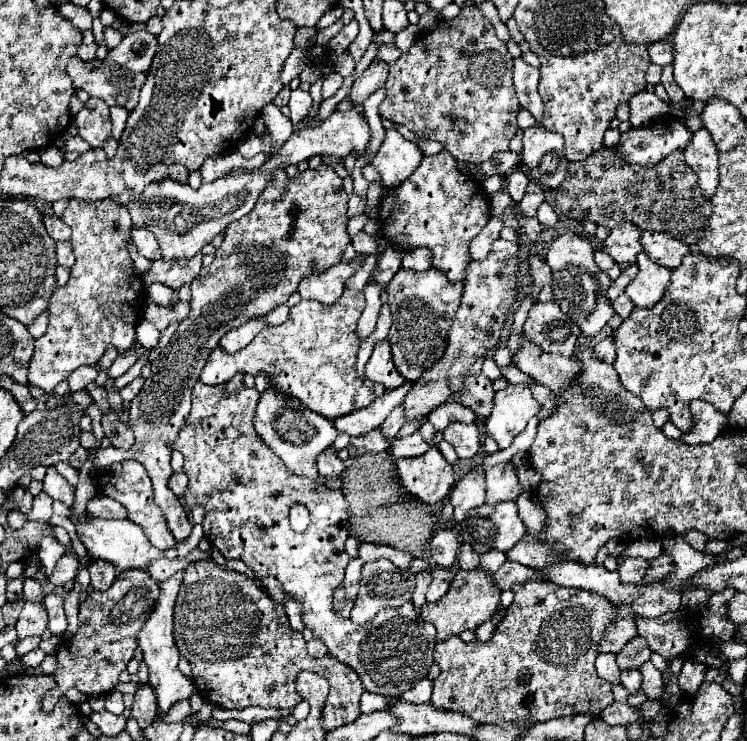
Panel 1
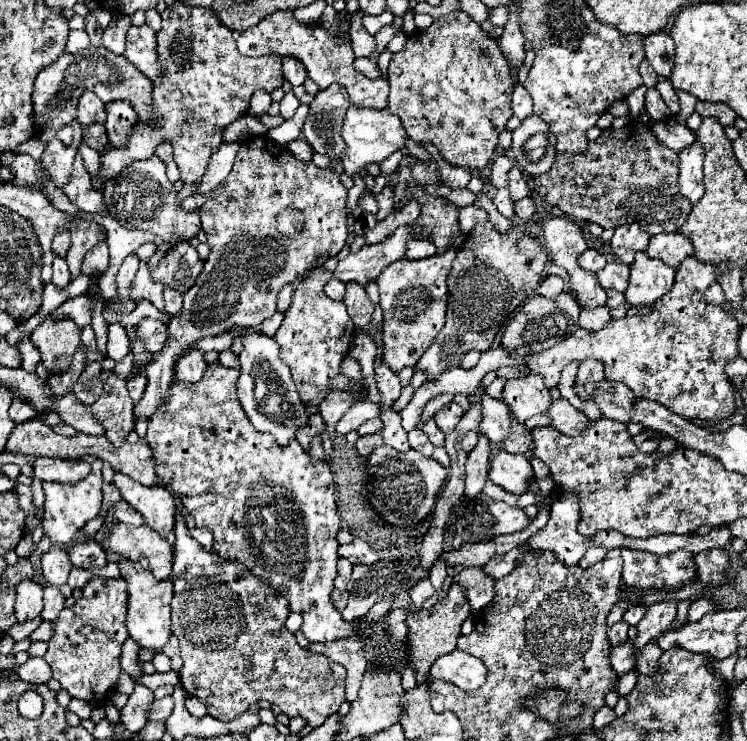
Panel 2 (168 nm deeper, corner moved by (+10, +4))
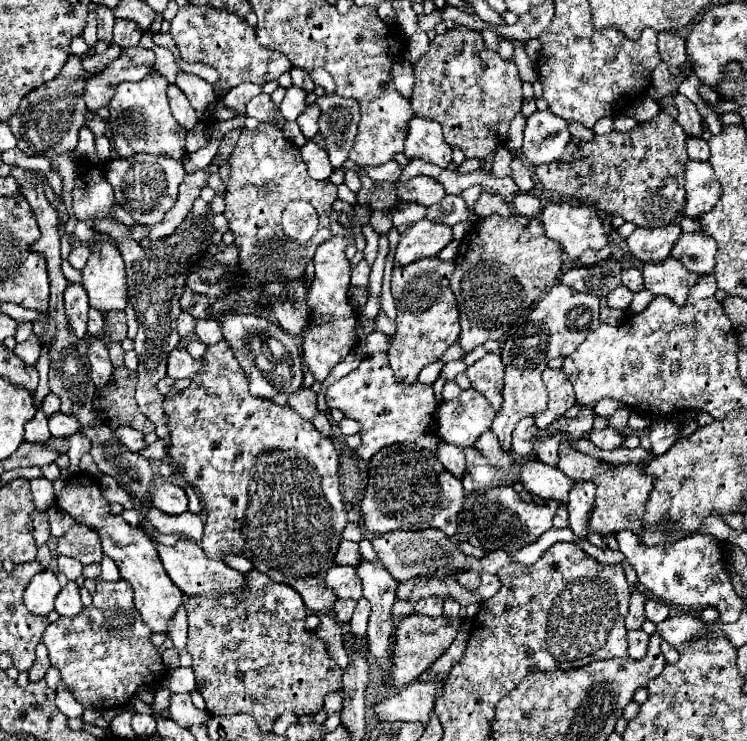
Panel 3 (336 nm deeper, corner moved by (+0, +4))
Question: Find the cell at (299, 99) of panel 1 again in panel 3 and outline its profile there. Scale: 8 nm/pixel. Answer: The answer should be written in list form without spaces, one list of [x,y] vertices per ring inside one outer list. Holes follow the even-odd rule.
[[[288,87],[286,89],[286,95],[284,95],[284,101],[280,103],[280,111],[282,115],[286,117],[286,121],[296,121],[298,115],[306,109],[306,93],[298,87]]]

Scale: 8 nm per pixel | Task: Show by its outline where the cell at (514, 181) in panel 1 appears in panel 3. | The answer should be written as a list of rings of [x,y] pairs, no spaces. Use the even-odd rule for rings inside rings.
[[[498,147],[494,153],[494,159],[492,159],[492,173],[496,177],[510,177],[512,159],[514,159],[514,155],[512,155],[512,151],[508,151],[508,147]]]

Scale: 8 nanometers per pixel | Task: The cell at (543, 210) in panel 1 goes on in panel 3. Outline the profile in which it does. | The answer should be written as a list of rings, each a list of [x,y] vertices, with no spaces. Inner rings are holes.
[[[520,193],[516,195],[516,199],[512,201],[512,207],[518,215],[526,215],[526,217],[534,217],[540,213],[540,199],[530,195],[530,193]]]

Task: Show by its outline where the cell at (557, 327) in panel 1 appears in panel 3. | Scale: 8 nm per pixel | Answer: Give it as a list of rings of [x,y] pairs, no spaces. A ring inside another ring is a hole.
[[[554,285],[546,297],[530,311],[520,329],[502,345],[502,363],[506,367],[504,377],[504,403],[496,419],[492,421],[492,433],[498,437],[504,451],[510,449],[510,433],[522,417],[532,417],[546,407],[546,391],[542,385],[542,371],[550,359],[570,355],[586,339],[588,331],[600,325],[600,299],[590,293],[578,293],[564,285]]]

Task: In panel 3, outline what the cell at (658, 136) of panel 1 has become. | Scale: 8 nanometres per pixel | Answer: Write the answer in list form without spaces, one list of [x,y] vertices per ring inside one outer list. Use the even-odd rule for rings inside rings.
[[[686,137],[686,147],[688,147],[688,157],[696,159],[696,161],[708,161],[710,157],[710,147],[706,143],[706,139],[702,137]]]

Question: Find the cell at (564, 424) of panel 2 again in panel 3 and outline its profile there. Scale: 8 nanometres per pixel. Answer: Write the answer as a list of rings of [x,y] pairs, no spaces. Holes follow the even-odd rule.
[[[606,427],[606,429],[602,429],[602,431],[596,431],[596,429],[592,429],[590,433],[588,433],[588,439],[596,445],[596,447],[600,447],[600,449],[616,449],[616,447],[620,447],[622,445],[622,435],[618,433],[618,431],[614,431],[612,427]]]

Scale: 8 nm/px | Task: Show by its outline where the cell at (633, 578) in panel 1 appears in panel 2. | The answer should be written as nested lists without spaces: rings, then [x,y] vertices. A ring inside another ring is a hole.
[[[618,547],[624,559],[621,579],[623,584],[636,589],[664,589],[686,585],[696,573],[694,555],[688,551],[674,551],[670,555],[656,555],[642,549]]]

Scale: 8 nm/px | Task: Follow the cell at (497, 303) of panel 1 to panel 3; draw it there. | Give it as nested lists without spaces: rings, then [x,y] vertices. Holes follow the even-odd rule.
[[[490,215],[472,223],[460,241],[454,263],[456,271],[450,279],[450,289],[456,295],[460,311],[462,331],[458,345],[468,355],[488,339],[502,339],[524,307],[540,301],[550,285],[558,283],[564,257],[560,243],[546,237],[538,217]]]

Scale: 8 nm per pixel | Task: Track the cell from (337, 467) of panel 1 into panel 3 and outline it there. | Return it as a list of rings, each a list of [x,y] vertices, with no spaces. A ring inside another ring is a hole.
[[[302,387],[288,403],[302,419],[308,419],[308,421],[314,419],[314,413],[316,413],[316,393],[314,391]]]

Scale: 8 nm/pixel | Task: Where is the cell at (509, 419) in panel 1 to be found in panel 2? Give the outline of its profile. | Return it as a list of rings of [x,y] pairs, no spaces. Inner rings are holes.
[[[534,373],[524,379],[506,381],[504,399],[510,403],[512,417],[520,423],[524,423],[528,417],[544,413],[552,403],[550,389],[544,385],[542,375]]]

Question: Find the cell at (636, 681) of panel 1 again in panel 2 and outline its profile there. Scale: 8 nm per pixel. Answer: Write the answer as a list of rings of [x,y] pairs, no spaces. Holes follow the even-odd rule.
[[[626,639],[626,643],[620,643],[620,645],[614,645],[614,647],[612,647],[610,661],[612,661],[614,671],[616,671],[620,677],[622,677],[624,673],[628,673],[628,671],[634,669],[636,655],[634,655],[634,645],[630,643],[630,639]]]

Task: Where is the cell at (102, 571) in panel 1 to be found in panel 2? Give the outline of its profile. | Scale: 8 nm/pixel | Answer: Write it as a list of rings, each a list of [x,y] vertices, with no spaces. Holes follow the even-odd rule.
[[[96,539],[88,541],[74,541],[72,545],[66,547],[72,565],[82,567],[82,569],[96,569],[106,565],[106,553],[102,547],[96,543]]]

